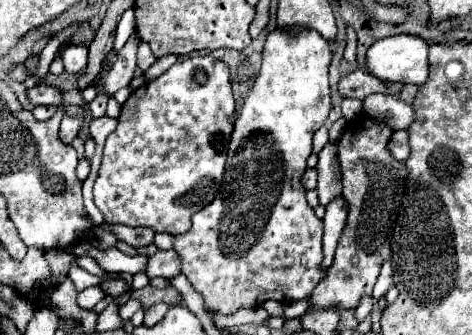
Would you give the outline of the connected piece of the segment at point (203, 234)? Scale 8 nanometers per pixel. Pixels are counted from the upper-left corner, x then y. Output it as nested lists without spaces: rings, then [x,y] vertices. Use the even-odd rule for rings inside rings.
[[[275,28],[267,34],[261,74],[235,120],[223,186],[215,200],[193,216],[191,230],[173,240],[173,250],[181,260],[181,272],[203,296],[205,310],[211,316],[229,316],[239,308],[257,308],[267,300],[289,304],[309,298],[313,288],[325,276],[319,268],[323,262],[323,222],[305,200],[301,176],[307,168],[307,158],[313,152],[313,132],[321,128],[331,110],[331,92],[327,82],[329,64],[331,48],[327,40],[313,30],[291,34],[289,30]]]

